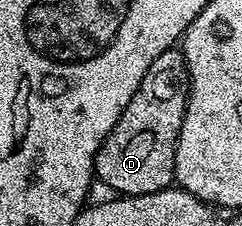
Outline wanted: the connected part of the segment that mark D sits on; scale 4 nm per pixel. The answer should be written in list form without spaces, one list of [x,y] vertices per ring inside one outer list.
[[[176,48],[162,52],[162,56],[146,68],[138,92],[134,92],[130,104],[126,104],[126,112],[122,112],[118,124],[114,124],[100,145],[96,153],[95,177],[110,184],[120,196],[169,189],[176,177],[174,156],[187,103],[188,65],[184,55]]]

